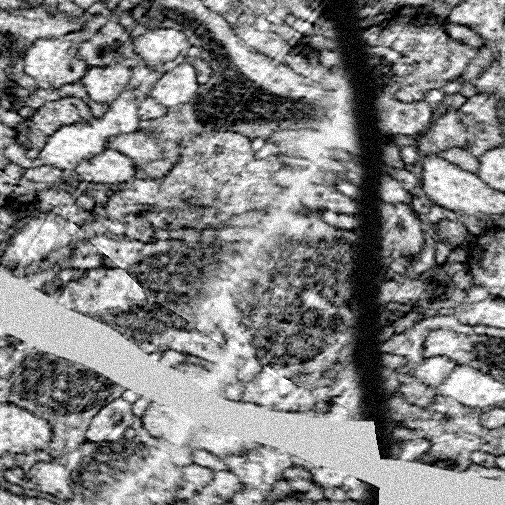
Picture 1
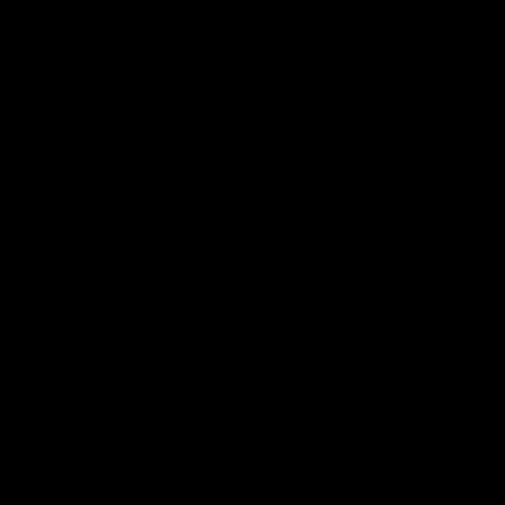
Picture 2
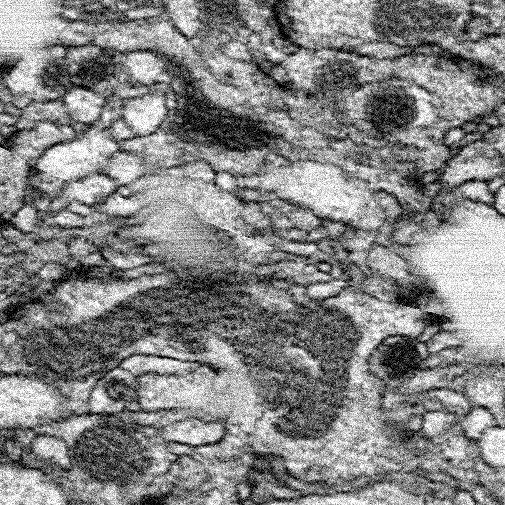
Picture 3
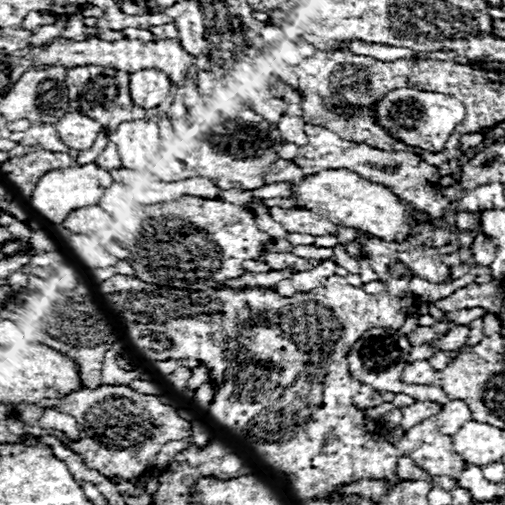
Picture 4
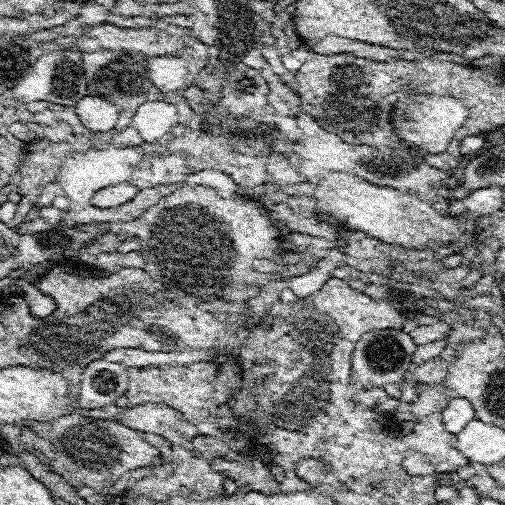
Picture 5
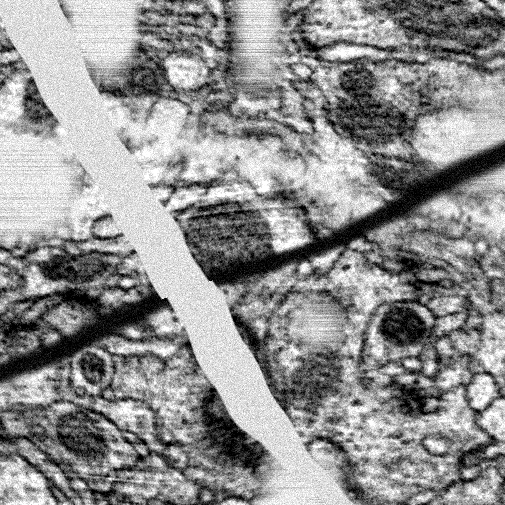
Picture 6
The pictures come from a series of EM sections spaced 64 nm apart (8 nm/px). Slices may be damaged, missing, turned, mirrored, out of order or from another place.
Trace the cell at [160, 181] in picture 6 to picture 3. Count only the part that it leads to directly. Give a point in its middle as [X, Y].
[62, 165]

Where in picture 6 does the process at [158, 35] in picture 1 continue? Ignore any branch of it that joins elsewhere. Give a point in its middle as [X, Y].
[185, 72]

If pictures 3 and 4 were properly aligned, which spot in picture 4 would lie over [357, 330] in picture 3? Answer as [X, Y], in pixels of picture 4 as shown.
[341, 321]

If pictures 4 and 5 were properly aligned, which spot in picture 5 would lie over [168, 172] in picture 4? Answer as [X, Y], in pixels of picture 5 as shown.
[186, 166]

